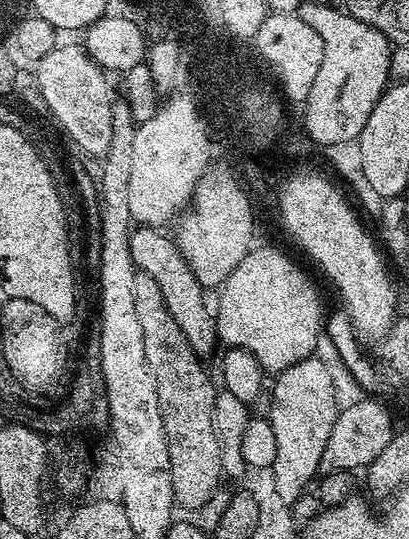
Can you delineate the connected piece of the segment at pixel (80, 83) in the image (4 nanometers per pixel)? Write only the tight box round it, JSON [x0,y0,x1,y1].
[35,44,115,159]

